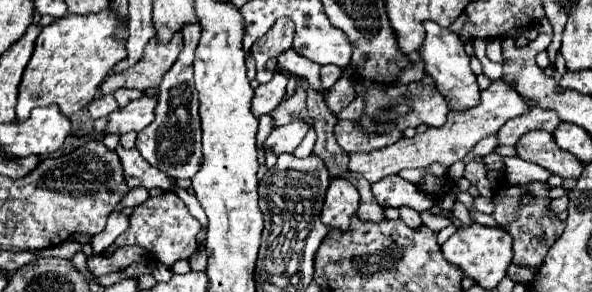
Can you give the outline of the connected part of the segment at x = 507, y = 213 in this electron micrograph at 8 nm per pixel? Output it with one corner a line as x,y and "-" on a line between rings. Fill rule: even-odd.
533,182
525,188
521,186
507,186
507,184
499,184
493,196
493,204
495,204
495,212
493,218
497,220
497,224
507,230
513,238
513,264
517,266
539,266
543,262
543,258
547,256
547,250
555,244
555,240
563,234
565,230
565,222
561,222
555,214
547,212
549,206
549,198
547,198
549,186
545,182
-
531,194
533,202
529,204
519,204
519,200

